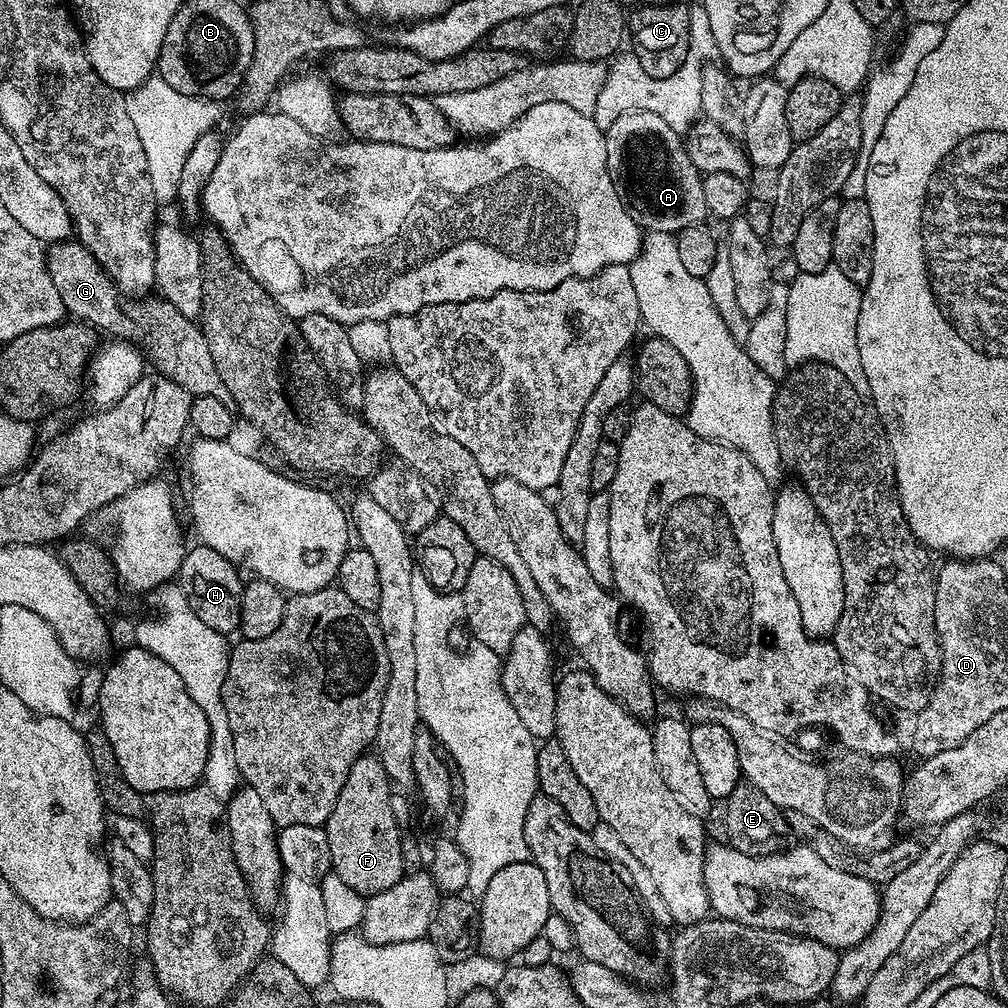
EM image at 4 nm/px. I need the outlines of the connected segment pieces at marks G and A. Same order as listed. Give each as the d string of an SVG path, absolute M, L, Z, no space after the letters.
M56 242L47 249L48 269L54 286L58 289L58 298L62 298L62 306L69 317L83 322L101 333L109 332L112 338L132 338L136 332L136 320L124 309L125 301L108 273L100 267L99 262L90 255L87 248L79 242Z
M621 112L610 126L604 129L606 162L616 184L618 194L623 198L634 222L644 232L680 232L686 226L704 224L709 215L706 198L703 196L704 176L690 162L684 149L681 133L674 131L658 114L653 112Z

